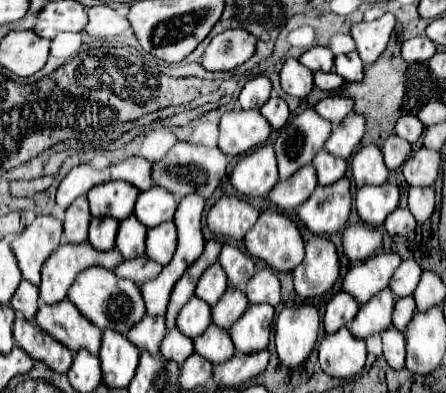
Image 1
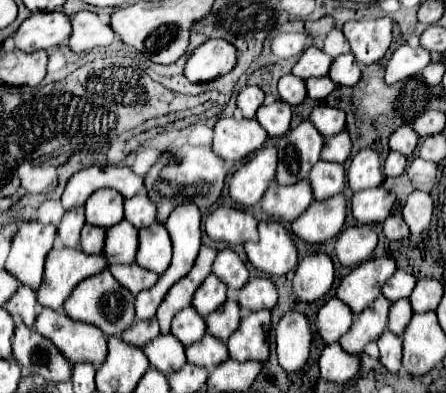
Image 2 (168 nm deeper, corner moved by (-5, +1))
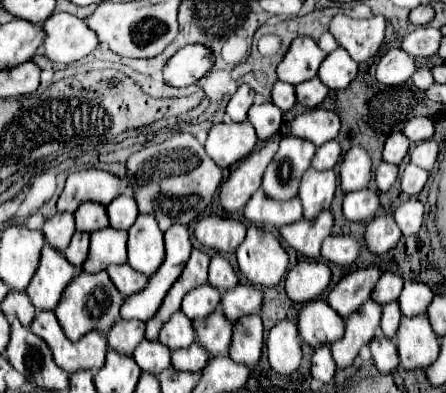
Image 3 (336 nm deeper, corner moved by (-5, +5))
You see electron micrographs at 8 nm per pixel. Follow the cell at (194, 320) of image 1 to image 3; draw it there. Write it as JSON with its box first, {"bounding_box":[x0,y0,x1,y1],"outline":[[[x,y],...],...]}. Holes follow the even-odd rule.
{"bounding_box":[158,313,194,351],"outline":[[[174,313],[160,329],[160,337],[158,341],[162,345],[166,345],[170,351],[174,349],[184,349],[190,347],[194,343],[194,333],[192,333],[192,321],[188,321],[188,317],[182,317],[184,313]]]}

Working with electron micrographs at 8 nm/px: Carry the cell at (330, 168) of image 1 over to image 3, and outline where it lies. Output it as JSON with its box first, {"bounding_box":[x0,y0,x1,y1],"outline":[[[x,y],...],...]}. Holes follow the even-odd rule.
{"bounding_box":[300,169,336,221],"outline":[[[308,169],[302,177],[300,183],[300,201],[304,207],[304,221],[312,221],[320,211],[330,209],[332,197],[334,197],[334,189],[336,189],[336,173],[334,171],[316,171],[316,169]]]}

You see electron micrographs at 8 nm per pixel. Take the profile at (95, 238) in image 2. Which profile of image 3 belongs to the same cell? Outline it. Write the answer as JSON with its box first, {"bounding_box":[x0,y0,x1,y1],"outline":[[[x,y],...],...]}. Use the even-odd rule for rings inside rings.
{"bounding_box":[64,233,90,267],"outline":[[[74,233],[68,249],[64,251],[64,257],[70,265],[78,267],[84,263],[84,257],[88,253],[88,241],[90,241],[90,235],[88,233]]]}

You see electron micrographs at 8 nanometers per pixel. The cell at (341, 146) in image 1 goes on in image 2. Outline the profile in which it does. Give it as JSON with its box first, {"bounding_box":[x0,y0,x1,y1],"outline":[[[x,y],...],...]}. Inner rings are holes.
{"bounding_box":[322,129,352,163],"outline":[[[344,129],[334,137],[328,137],[322,149],[322,157],[324,161],[336,161],[336,163],[344,163],[352,153],[352,141],[350,141],[350,133]]]}

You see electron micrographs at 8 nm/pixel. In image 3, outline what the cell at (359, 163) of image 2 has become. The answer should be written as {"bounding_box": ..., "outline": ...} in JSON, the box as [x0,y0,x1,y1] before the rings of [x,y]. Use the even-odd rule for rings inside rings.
{"bounding_box":[340,147,372,193],"outline":[[[352,147],[340,163],[340,187],[344,193],[364,189],[372,179],[372,161],[362,147]]]}

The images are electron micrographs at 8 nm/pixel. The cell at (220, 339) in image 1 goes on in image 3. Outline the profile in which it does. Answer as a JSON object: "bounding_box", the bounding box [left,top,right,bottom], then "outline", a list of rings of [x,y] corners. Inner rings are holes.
{"bounding_box":[172,343,208,371],"outline":[[[192,343],[188,349],[180,349],[180,351],[172,351],[172,367],[176,371],[202,371],[204,365],[208,363],[208,353],[204,353],[204,349],[200,349],[200,345]]]}

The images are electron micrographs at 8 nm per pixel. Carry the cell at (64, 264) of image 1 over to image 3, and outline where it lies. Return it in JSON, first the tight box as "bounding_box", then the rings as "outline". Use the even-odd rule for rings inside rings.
{"bounding_box":[26,243,82,311],"outline":[[[48,243],[42,247],[42,255],[40,255],[40,263],[38,269],[26,289],[32,305],[38,311],[44,309],[54,309],[60,301],[60,295],[64,291],[64,287],[82,271],[76,269],[74,265],[68,265],[68,261],[64,261],[62,253],[56,253],[56,249],[52,249]]]}

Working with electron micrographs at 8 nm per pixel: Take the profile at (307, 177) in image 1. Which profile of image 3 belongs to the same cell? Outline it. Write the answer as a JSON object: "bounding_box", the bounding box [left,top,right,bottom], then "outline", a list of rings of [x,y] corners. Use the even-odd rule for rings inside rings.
{"bounding_box":[244,189,300,227],"outline":[[[258,189],[252,199],[244,207],[244,217],[252,223],[260,225],[272,225],[272,227],[282,227],[290,225],[300,219],[300,199],[294,197],[292,201],[272,201],[264,197],[264,191]]]}

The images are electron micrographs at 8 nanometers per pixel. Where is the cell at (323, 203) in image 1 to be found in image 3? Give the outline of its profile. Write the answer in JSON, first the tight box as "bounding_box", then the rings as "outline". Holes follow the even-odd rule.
{"bounding_box":[278,211,332,259],"outline":[[[324,211],[312,221],[296,221],[292,225],[284,225],[278,229],[282,239],[300,255],[318,259],[320,257],[320,245],[332,231],[332,213]]]}

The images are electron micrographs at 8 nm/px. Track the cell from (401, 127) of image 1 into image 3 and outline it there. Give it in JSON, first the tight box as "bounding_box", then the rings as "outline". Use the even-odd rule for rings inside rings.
{"bounding_box":[382,133,410,165],"outline":[[[392,133],[392,137],[386,139],[384,151],[382,151],[382,159],[386,163],[400,165],[402,159],[408,155],[408,149],[410,149],[408,137],[404,137],[404,133]]]}

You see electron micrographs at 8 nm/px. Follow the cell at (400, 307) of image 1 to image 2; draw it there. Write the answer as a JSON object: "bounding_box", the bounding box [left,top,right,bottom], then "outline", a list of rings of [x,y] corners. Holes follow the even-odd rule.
{"bounding_box":[388,299,412,335],"outline":[[[400,299],[400,301],[392,303],[392,307],[390,307],[390,321],[388,321],[388,327],[390,327],[392,333],[402,335],[404,329],[408,327],[410,319],[412,319],[412,307],[410,307],[408,299]]]}

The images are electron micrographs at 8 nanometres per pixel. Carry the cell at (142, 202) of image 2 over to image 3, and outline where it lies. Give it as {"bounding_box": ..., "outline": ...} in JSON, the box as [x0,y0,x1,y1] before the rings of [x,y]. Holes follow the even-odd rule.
{"bounding_box":[106,195,138,229],"outline":[[[120,195],[114,201],[118,201],[118,205],[108,205],[106,207],[110,227],[114,227],[114,229],[128,229],[130,225],[134,225],[134,219],[138,217],[136,201],[132,201],[130,195]]]}

